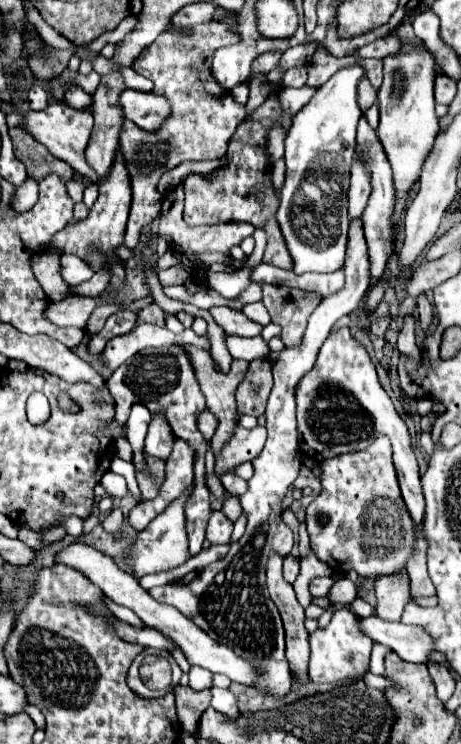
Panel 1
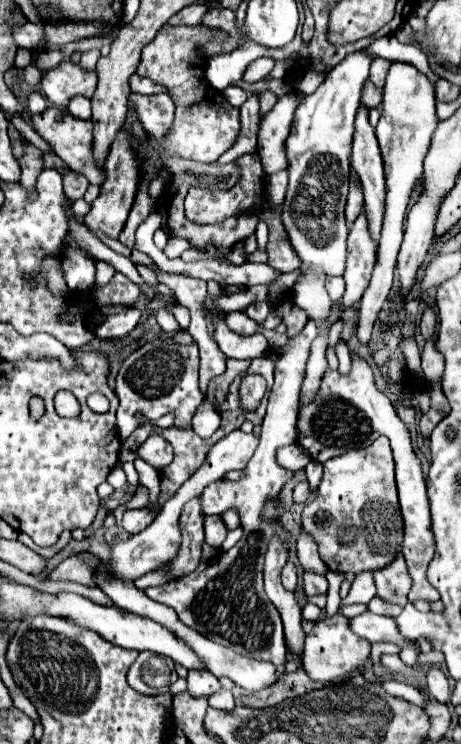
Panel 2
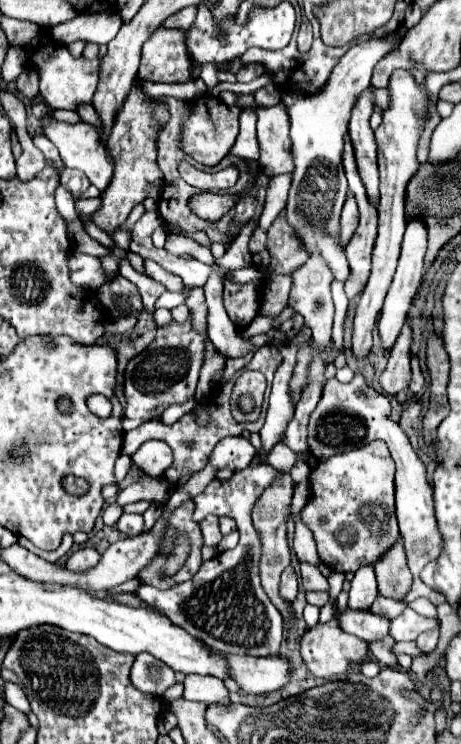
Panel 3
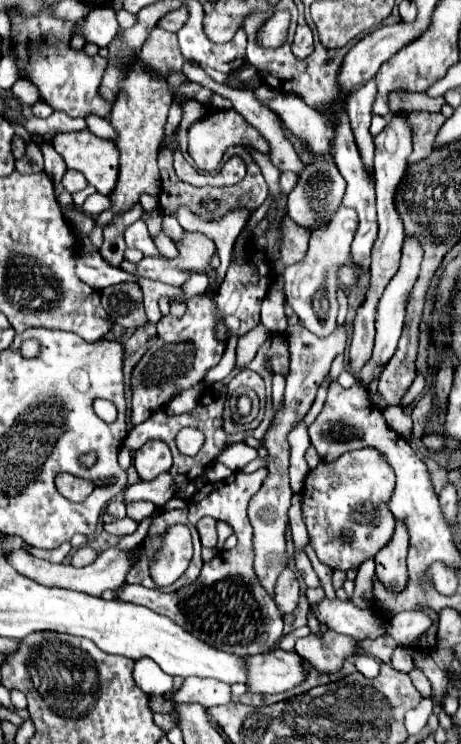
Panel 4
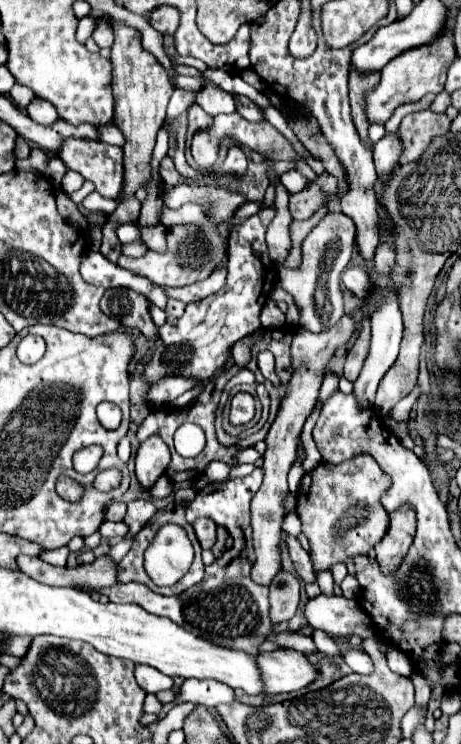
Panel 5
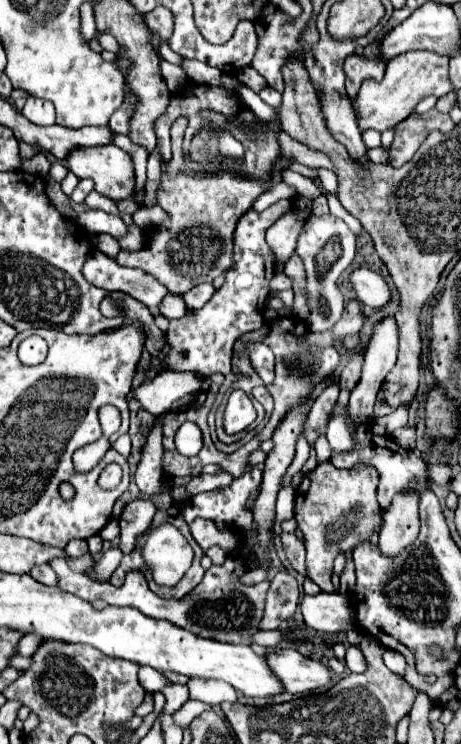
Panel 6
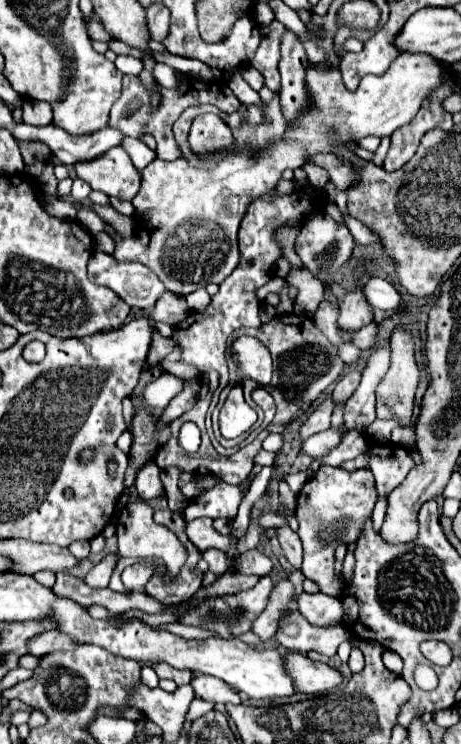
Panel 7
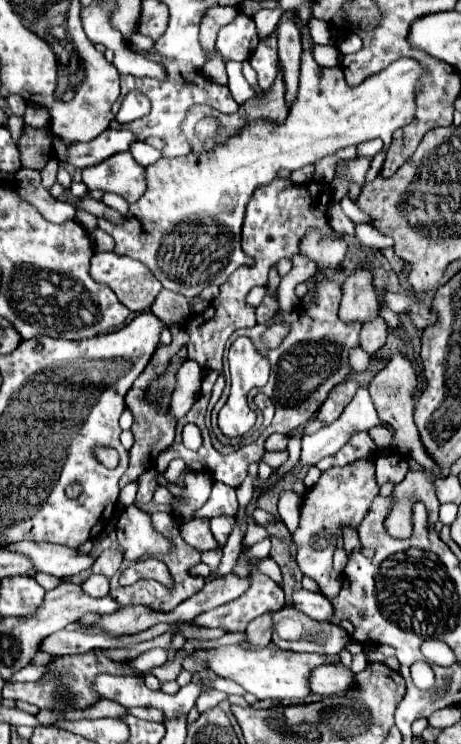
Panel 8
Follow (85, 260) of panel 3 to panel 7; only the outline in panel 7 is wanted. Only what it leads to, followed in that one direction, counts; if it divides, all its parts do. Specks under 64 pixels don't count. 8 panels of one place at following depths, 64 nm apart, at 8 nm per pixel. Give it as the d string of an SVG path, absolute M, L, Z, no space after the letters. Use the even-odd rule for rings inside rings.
M104 252L92 254L88 262L88 276L94 284L108 286L130 308L138 310L150 310L166 290L164 284L144 264L118 262L114 256Z

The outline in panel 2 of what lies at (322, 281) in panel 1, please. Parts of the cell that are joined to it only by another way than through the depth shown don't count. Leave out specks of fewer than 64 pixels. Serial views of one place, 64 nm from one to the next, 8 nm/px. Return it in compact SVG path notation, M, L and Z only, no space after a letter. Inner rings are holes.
M330 276L328 282L326 282L326 288L328 288L328 294L332 296L332 300L338 302L342 298L342 294L344 294L344 280Z

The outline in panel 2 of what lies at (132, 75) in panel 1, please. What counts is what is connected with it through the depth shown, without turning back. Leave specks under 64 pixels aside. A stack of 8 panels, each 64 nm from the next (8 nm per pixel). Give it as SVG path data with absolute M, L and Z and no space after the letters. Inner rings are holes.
M134 74L130 78L130 88L132 92L138 92L138 94L158 94L158 92L168 92L162 84L156 84L148 78L140 78L138 74Z

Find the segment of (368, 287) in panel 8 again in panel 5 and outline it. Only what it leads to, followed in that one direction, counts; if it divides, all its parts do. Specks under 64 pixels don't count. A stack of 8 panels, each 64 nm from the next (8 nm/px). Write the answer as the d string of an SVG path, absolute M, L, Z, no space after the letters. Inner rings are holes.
M344 314L342 320L330 328L328 332L320 332L320 334L312 334L304 328L298 328L294 332L294 342L292 342L292 360L294 360L294 374L290 380L290 388L286 398L282 400L282 408L276 416L276 420L270 426L270 432L266 436L266 444L268 450L264 454L264 482L260 486L260 490L256 492L256 496L252 498L252 528L254 528L254 552L258 554L254 566L252 566L252 574L250 578L256 584L270 584L272 578L278 574L280 570L280 550L278 550L278 542L280 542L280 534L282 534L282 520L284 520L284 508L282 508L282 500L284 494L288 492L288 468L292 466L292 460L296 458L296 450L298 450L298 438L302 432L302 426L306 422L306 418L310 416L310 412L314 410L316 404L316 396L322 384L322 374L328 366L328 362L332 360L334 352L338 346L346 344L352 334L356 330L356 322L350 314Z

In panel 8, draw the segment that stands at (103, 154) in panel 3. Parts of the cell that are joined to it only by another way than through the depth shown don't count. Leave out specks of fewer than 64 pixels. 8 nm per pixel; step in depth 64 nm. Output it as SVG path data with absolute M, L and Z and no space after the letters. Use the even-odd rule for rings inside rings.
M130 152L116 154L96 168L82 170L82 180L88 190L102 190L120 194L126 202L136 202L144 194L146 176L144 168L132 158Z

